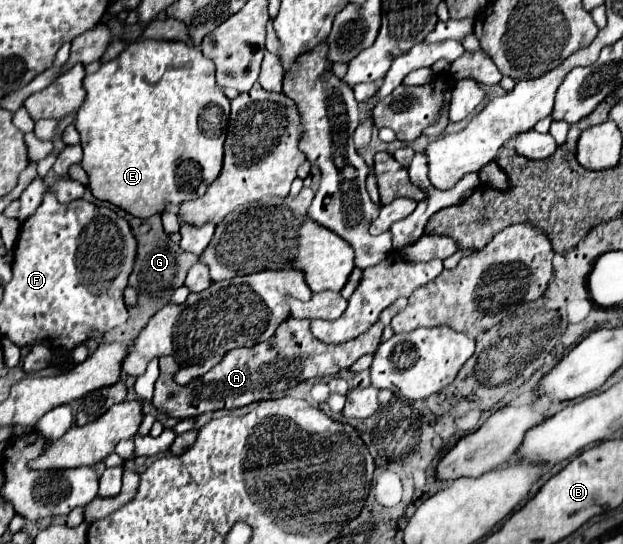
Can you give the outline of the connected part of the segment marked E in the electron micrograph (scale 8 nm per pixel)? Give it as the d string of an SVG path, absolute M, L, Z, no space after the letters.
M137 39L137 41L129 43L119 57L115 57L109 63L103 63L97 73L87 75L83 79L83 87L87 91L87 97L85 97L83 105L79 107L79 111L77 111L75 127L77 127L79 135L81 135L81 147L83 147L81 167L89 175L89 189L91 189L95 199L109 201L109 203L121 207L123 211L131 213L133 217L145 219L145 217L151 217L155 213L163 213L167 205L181 205L183 201L201 197L207 191L207 187L215 181L215 177L219 177L221 167L223 167L223 143L225 143L225 137L227 137L225 111L229 111L229 99L225 97L223 89L215 81L215 65L213 65L213 61L207 59L201 53L199 47L191 47L191 45L181 43L181 41Z

